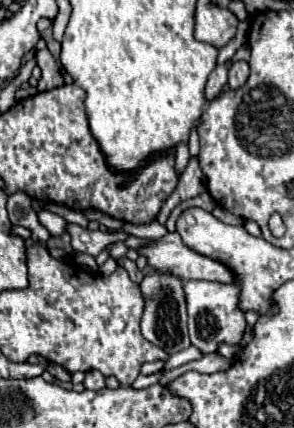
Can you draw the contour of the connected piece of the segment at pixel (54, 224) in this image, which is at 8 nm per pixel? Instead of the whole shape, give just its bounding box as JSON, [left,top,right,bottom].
[38,210,66,236]

